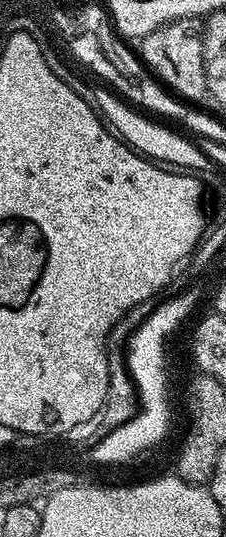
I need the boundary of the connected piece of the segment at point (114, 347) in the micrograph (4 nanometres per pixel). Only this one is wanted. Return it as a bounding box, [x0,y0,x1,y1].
[75,298,158,449]

